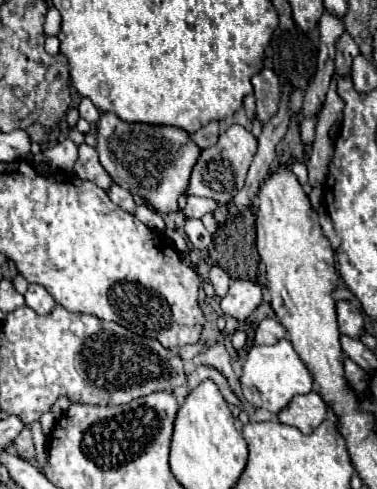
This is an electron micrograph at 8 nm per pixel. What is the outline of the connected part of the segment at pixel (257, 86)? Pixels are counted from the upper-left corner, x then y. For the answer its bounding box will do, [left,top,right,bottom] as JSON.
[251,69,281,127]

